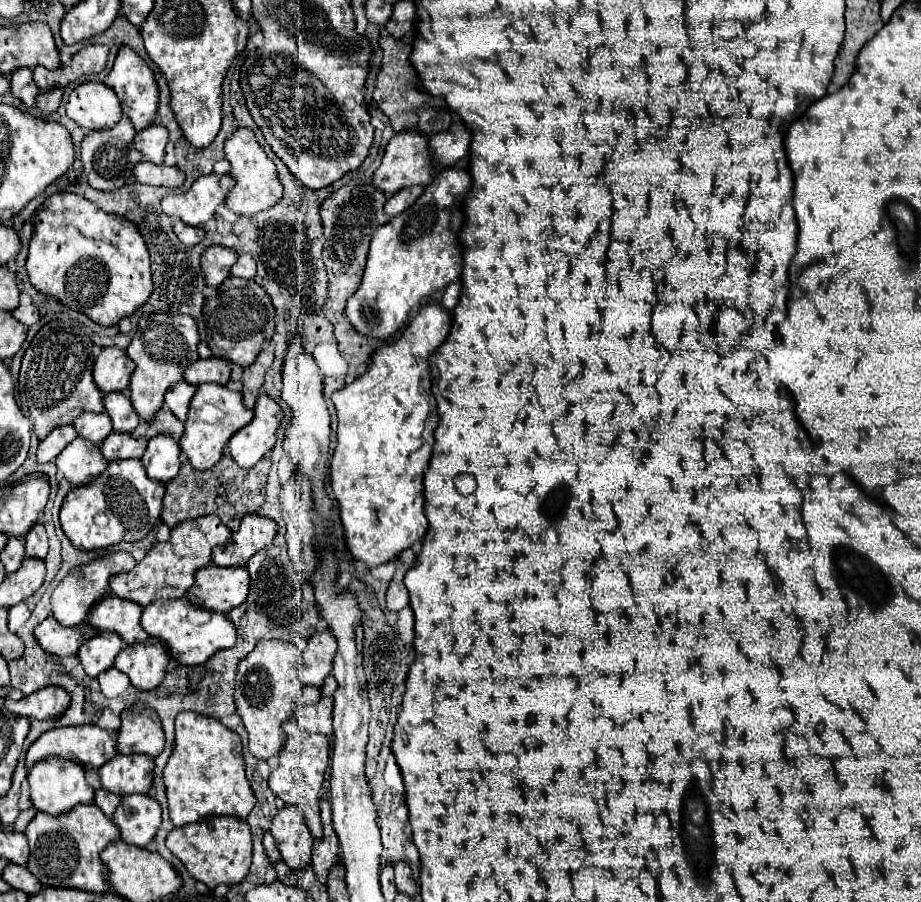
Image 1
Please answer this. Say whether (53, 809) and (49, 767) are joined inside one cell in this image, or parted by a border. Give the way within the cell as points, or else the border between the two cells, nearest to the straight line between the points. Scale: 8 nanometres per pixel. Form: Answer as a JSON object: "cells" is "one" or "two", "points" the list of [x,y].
{"cells":"one","points":[[55,788]]}

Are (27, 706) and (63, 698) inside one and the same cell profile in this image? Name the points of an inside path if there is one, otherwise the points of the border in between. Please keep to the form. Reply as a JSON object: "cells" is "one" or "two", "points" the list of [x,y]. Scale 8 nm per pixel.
{"cells":"one","points":[[42,713],[58,709]]}

